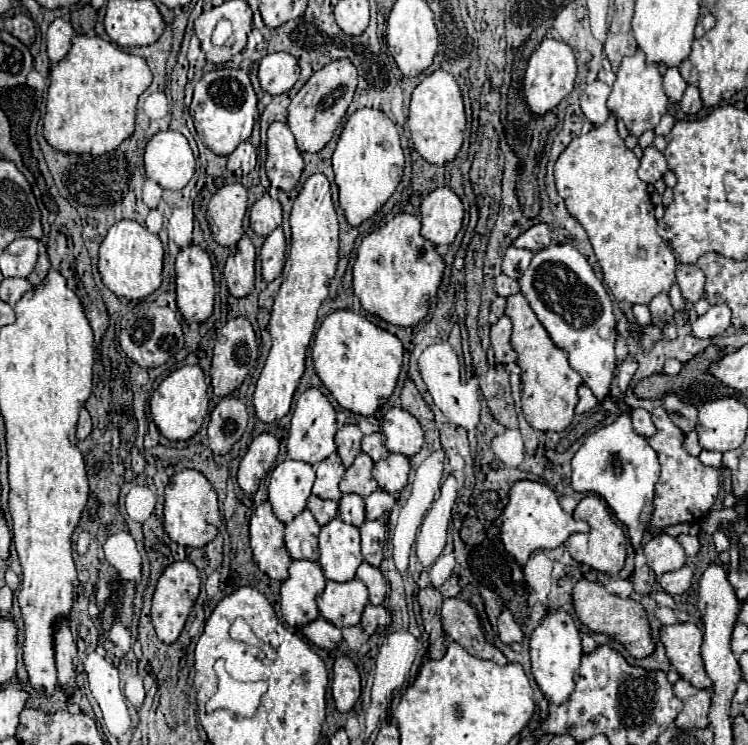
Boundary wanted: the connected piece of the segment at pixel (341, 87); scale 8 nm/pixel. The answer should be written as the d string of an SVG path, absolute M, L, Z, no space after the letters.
M339 58L335 62L327 62L327 66L317 70L305 82L305 86L291 98L287 124L295 136L301 152L319 152L321 148L325 148L325 144L333 138L341 118L345 116L345 112L351 104L355 86L357 86L355 64L347 62L347 58Z

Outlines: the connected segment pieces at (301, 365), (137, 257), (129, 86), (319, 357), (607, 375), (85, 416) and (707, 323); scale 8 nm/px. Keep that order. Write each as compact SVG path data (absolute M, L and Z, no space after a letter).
M313 174L305 182L291 212L291 270L273 302L273 312L269 320L273 346L269 350L267 362L253 394L253 406L261 422L269 424L289 414L293 392L297 390L297 384L305 372L305 356L317 324L317 310L327 298L329 282L335 276L337 248L339 224L331 202L329 182L323 174Z
M121 220L113 224L99 250L99 274L103 284L127 300L141 300L155 292L161 286L161 268L163 268L163 246L157 234L151 234L147 228L133 220Z
M75 36L69 54L51 68L43 136L59 152L107 154L133 134L137 98L151 84L151 70L141 56L127 54L99 36Z
M353 310L329 314L313 342L313 364L323 386L333 394L339 406L363 416L371 416L393 394L403 354L403 344L395 334L375 326Z
M557 244L557 246L545 248L545 250L539 250L539 252L533 254L533 260L531 260L529 268L525 270L525 274L519 278L519 284L521 284L523 296L529 300L529 306L533 310L537 310L537 318L545 326L545 330L549 332L551 340L559 348L569 352L571 368L581 374L585 386L591 388L591 392L595 394L595 398L601 404L609 396L611 382L613 382L613 376L615 376L615 338L617 338L617 330L615 330L615 316L613 316L611 298L609 298L605 286L595 278L595 274L591 270L591 266L587 264L585 256L579 254L569 244Z
M81 408L81 414L79 414L79 422L77 422L77 440L83 440L87 438L91 432L91 416L85 408Z
M715 304L711 306L703 316L699 316L695 322L689 324L689 330L695 338L707 340L713 336L725 334L725 330L731 326L731 310L727 304Z

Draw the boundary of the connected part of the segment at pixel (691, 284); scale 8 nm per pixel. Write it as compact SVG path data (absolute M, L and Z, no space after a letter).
M677 264L677 284L687 302L697 302L705 294L705 274L695 264Z

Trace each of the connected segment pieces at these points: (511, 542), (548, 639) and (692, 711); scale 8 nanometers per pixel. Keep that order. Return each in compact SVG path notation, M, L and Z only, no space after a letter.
M519 480L511 486L509 492L509 504L505 506L501 514L503 524L500 526L501 540L505 544L505 550L523 566L533 550L543 548L557 548L561 546L571 534L575 532L589 532L589 524L575 520L571 514L563 512L559 506L559 500L555 492L535 480Z
M561 608L547 612L529 638L529 652L531 652L531 672L539 690L549 702L563 704L575 688L575 672L583 656L581 636L571 614Z
M683 678L673 686L673 692L685 704L675 720L675 726L679 726L679 728L707 728L709 726L707 708L711 706L711 692L697 690Z

